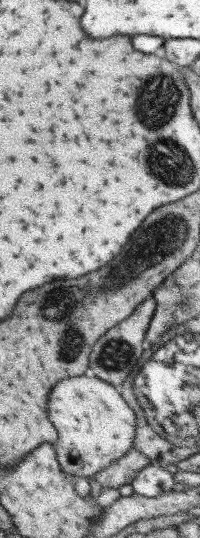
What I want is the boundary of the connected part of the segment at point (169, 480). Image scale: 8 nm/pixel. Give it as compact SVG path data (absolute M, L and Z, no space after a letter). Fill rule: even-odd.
M150 463L143 467L142 471L136 475L136 479L131 482L134 491L144 497L158 497L167 491L174 489L175 478L162 465Z

